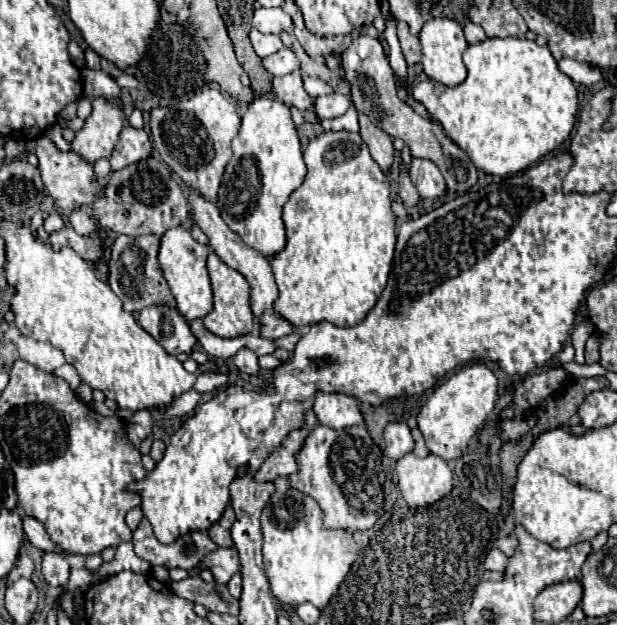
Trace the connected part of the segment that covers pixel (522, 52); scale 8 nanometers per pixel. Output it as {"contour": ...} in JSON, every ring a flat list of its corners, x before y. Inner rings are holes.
{"contour":[[395,18,387,20,383,36,389,44,389,64,394,75,405,78,407,90,411,90,413,96,427,108,431,118,441,122,447,136,473,160,477,170,493,176,517,174,531,164,537,164,543,156,559,148,569,138,579,108,577,88,573,86,571,78,557,68,557,62,547,46,537,46,527,38,487,38,481,44,473,44,465,50,463,62,469,74,459,86,447,87,433,80,410,86,406,79,407,63,395,34]]}

